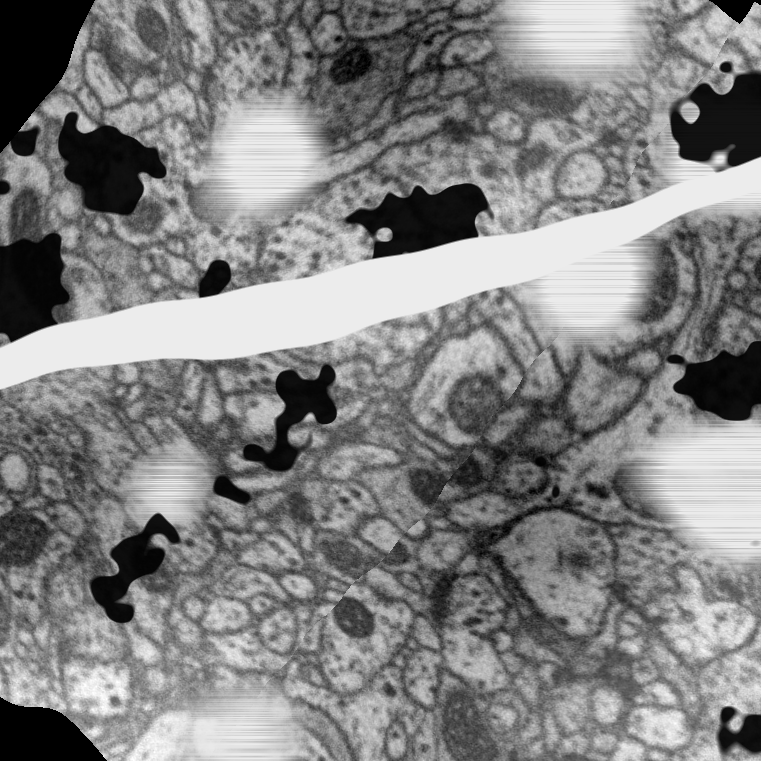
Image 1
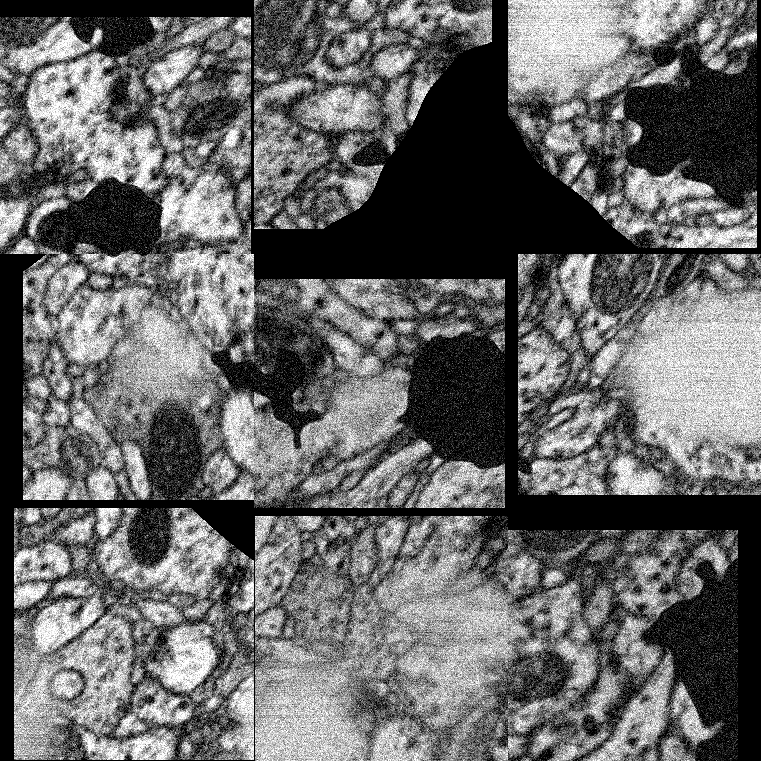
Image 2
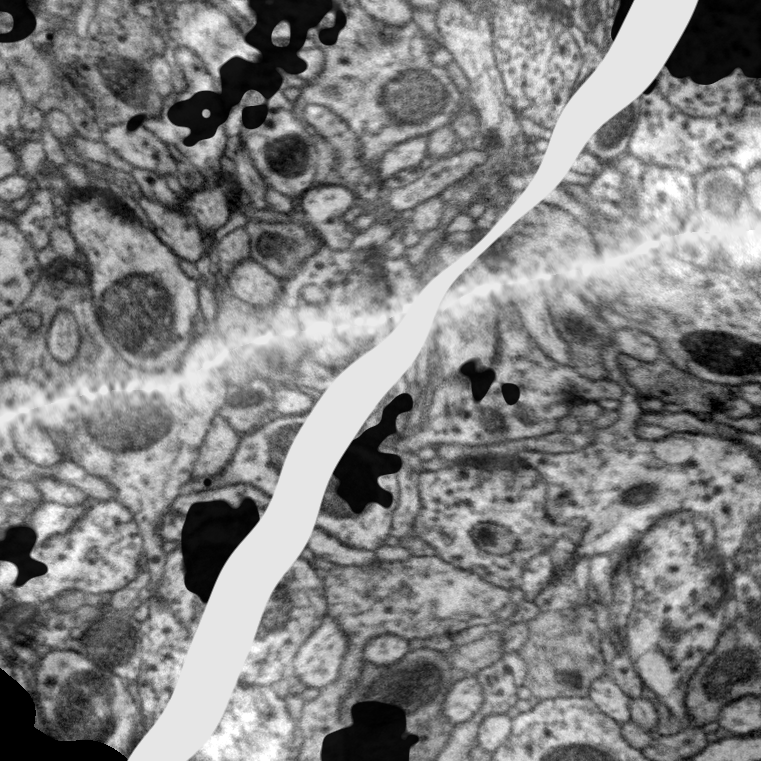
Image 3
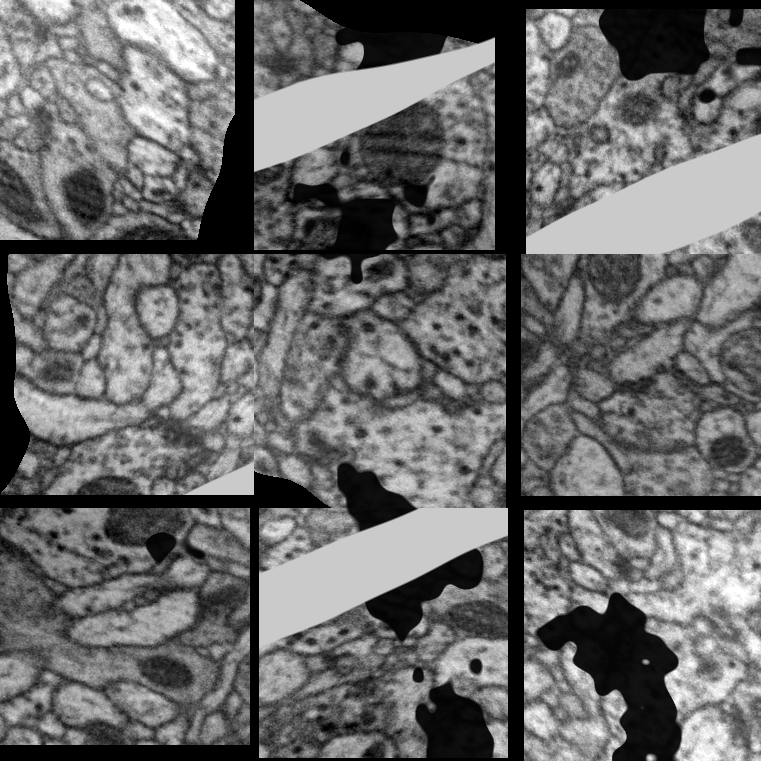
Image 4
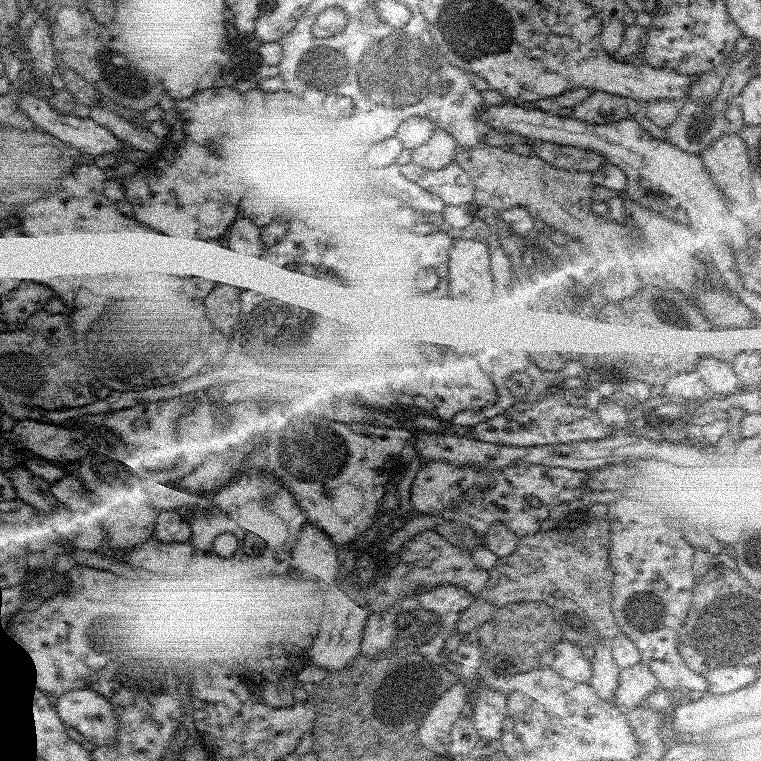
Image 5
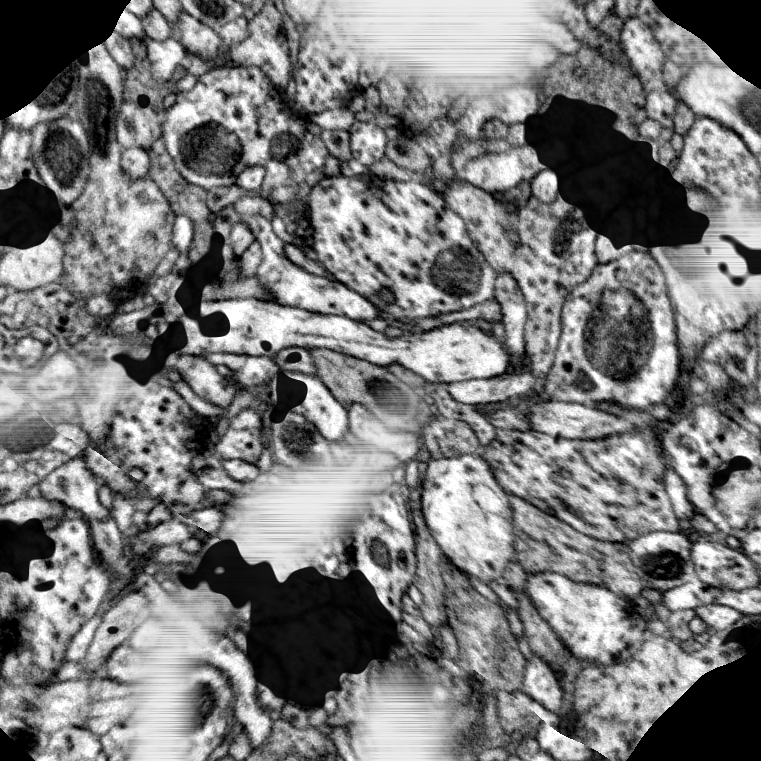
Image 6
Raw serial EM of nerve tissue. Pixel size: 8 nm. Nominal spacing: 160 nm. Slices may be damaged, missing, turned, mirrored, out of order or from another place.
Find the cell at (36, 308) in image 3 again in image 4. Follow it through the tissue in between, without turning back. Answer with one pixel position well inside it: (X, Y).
(651, 478)

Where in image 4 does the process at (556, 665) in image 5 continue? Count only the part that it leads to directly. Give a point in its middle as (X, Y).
(554, 29)

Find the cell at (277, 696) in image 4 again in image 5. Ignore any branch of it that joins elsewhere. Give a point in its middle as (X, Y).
(729, 161)

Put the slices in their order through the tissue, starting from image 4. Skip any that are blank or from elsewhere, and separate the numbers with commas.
4, 6, 1, 3, 2, 5

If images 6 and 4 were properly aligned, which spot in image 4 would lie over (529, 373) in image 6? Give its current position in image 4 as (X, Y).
(558, 333)

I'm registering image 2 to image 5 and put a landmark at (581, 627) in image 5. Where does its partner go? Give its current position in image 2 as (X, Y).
(294, 647)

